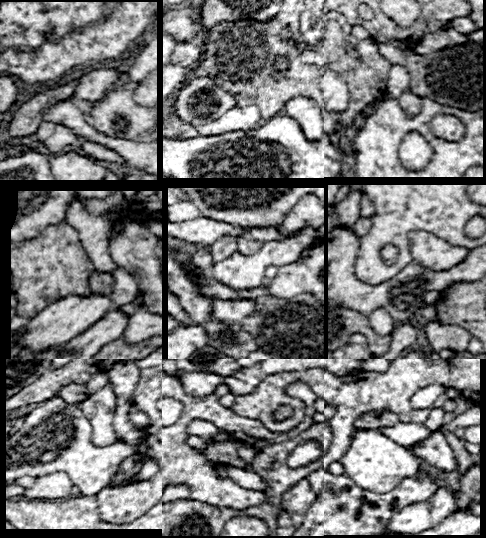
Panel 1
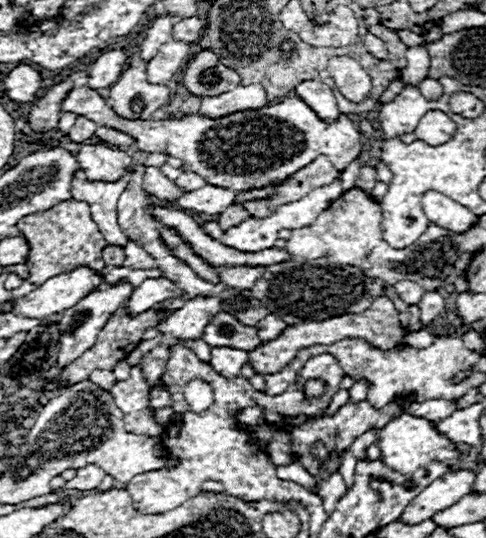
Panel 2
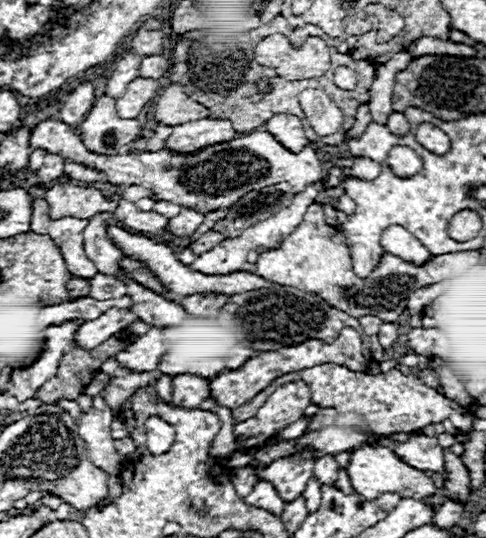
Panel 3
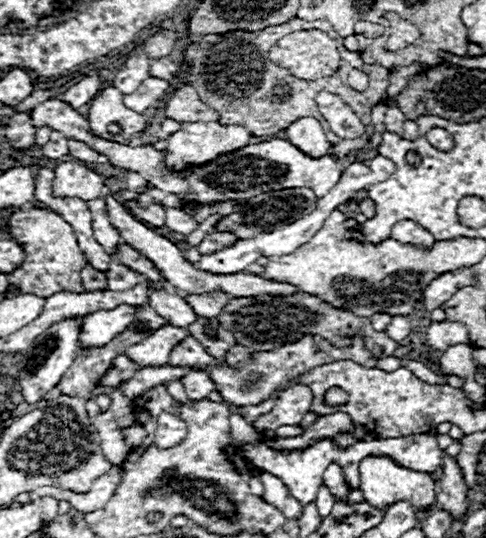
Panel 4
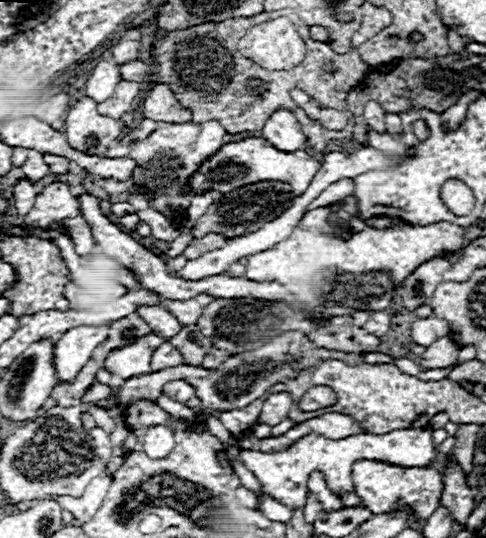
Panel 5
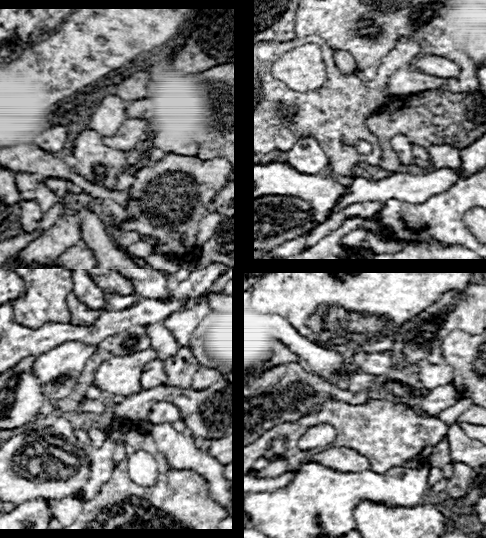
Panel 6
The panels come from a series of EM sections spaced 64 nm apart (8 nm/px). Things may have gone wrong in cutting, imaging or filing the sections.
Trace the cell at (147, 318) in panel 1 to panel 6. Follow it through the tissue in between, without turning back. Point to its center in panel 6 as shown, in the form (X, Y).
(58, 370)

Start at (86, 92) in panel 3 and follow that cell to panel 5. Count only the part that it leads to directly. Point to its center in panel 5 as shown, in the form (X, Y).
(49, 111)

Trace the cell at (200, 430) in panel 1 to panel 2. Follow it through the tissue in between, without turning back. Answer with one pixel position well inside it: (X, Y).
(249, 418)

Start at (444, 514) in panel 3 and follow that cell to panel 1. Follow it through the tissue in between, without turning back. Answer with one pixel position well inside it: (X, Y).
(471, 484)

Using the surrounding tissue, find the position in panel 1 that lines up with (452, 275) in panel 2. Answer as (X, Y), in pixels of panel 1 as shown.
(423, 307)

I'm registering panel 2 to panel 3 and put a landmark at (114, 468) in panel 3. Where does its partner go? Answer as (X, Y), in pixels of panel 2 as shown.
(154, 434)

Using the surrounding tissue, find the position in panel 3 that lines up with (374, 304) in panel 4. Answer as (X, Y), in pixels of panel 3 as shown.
(362, 308)

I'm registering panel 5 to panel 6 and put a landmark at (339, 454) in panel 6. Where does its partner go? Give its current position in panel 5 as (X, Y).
(338, 420)

